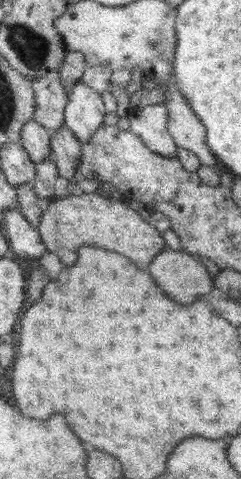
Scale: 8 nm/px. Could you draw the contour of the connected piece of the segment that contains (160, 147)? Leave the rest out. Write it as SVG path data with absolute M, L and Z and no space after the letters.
M149 104L142 108L129 107L127 112L130 131L139 136L150 150L163 157L177 156L179 146L176 146L167 129L168 111L163 104Z

